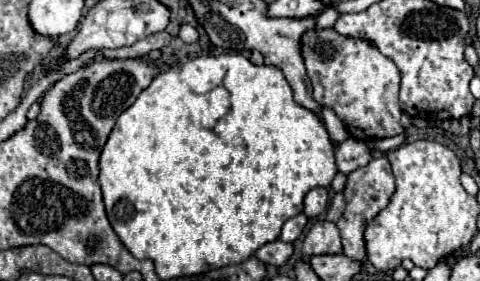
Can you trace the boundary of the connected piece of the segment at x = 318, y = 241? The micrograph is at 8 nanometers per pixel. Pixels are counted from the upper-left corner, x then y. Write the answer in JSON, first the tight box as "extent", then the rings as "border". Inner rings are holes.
{"extent":[302,220,342,256],"border":[[[328,220],[314,222],[314,226],[308,230],[304,238],[302,254],[316,256],[316,254],[340,254],[340,252],[342,252],[342,242],[338,226]]]}

